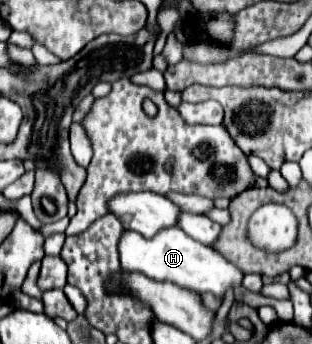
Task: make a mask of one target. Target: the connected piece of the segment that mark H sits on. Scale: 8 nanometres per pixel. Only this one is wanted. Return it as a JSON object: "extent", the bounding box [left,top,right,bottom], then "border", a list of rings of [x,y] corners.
{"extent":[119,228,243,296],"border":[[[163,228],[153,238],[143,238],[137,232],[125,230],[119,238],[119,262],[125,270],[143,272],[153,280],[173,282],[181,288],[195,292],[213,292],[215,296],[225,296],[229,288],[237,288],[243,280],[243,272],[229,264],[229,260],[221,258],[221,254],[213,252],[209,246],[203,246],[189,238],[179,228]]]}

